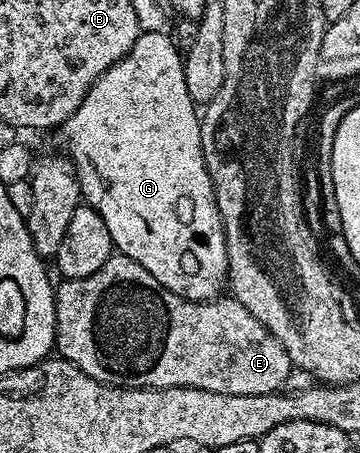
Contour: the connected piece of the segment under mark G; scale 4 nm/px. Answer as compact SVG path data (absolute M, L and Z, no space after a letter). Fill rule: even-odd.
M167 31L141 32L134 46L110 70L106 70L90 86L86 98L70 118L66 118L60 125L58 135L64 139L63 151L72 166L77 180L80 182L80 194L83 203L99 214L102 222L106 222L106 230L110 230L112 247L119 255L130 258L142 266L142 270L150 270L166 290L178 294L187 300L214 300L225 291L228 282L228 255L226 254L226 234L224 223L218 210L218 202L214 194L214 186L210 182L210 174L206 170L206 158L202 154L202 134L200 133L201 113L198 106L190 98L190 90L186 90L184 77L184 61L181 49L177 48L176 41Z

